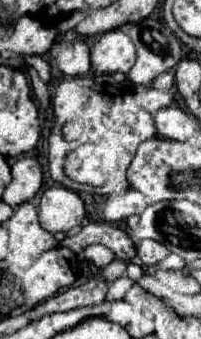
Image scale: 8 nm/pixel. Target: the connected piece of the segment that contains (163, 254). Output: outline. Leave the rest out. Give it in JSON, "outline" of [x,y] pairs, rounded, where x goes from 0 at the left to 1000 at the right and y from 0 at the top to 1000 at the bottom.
{"outline":[[[751,702],[701,708],[701,714],[682,720],[682,743],[692,743],[692,767],[701,767],[731,791],[741,791],[741,785],[781,785],[801,767],[821,767],[821,761],[841,755],[831,732],[821,732],[801,714],[751,708]]]}

